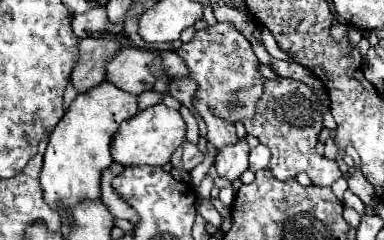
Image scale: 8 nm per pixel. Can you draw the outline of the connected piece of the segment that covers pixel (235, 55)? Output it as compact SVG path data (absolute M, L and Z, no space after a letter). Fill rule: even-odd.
M216 22L198 30L194 38L182 44L176 54L184 60L190 80L198 84L196 98L208 104L212 114L226 118L226 122L242 122L256 114L256 102L262 96L262 72L252 44L236 30L232 22Z

